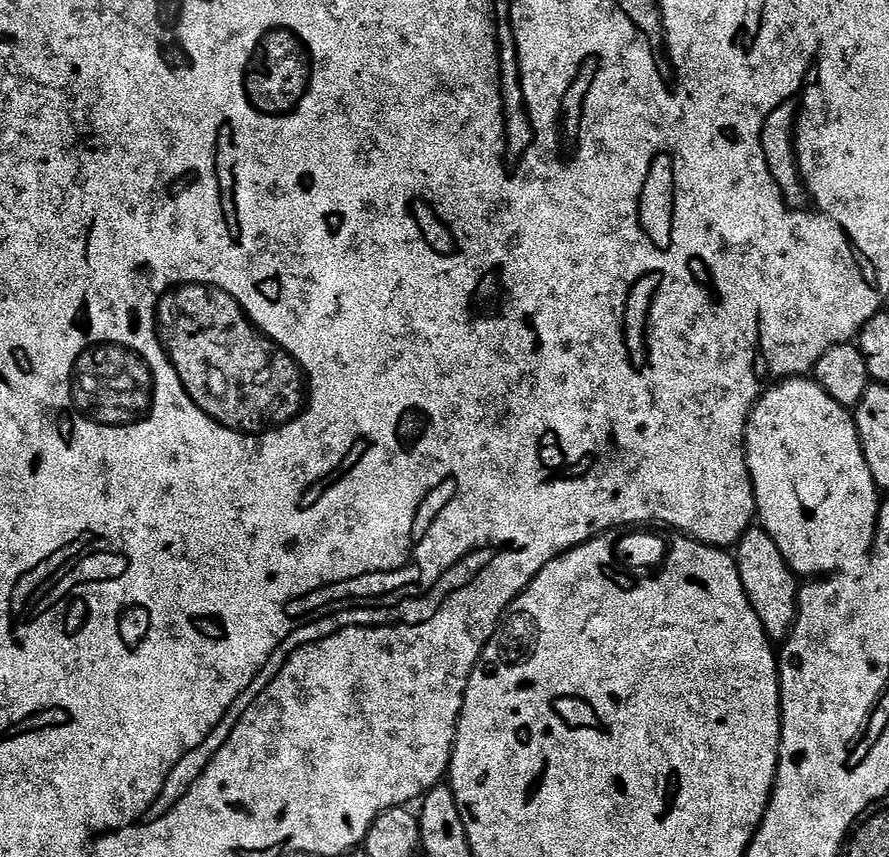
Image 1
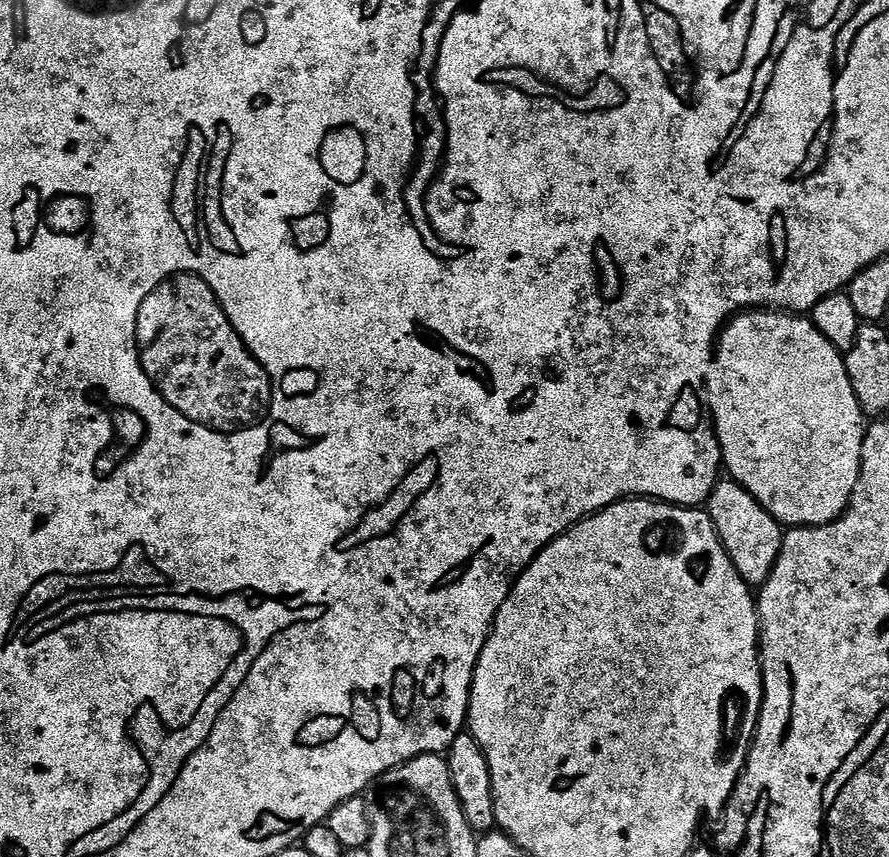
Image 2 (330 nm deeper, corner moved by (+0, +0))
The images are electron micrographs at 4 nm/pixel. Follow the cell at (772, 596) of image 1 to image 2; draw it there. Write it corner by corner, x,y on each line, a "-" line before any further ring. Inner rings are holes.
731,478
721,479
716,485
712,497
706,502
706,511
714,522
724,549
728,551
730,562
734,562
734,570
738,570
749,588
760,589
770,578
774,562
778,562
785,529
742,485

